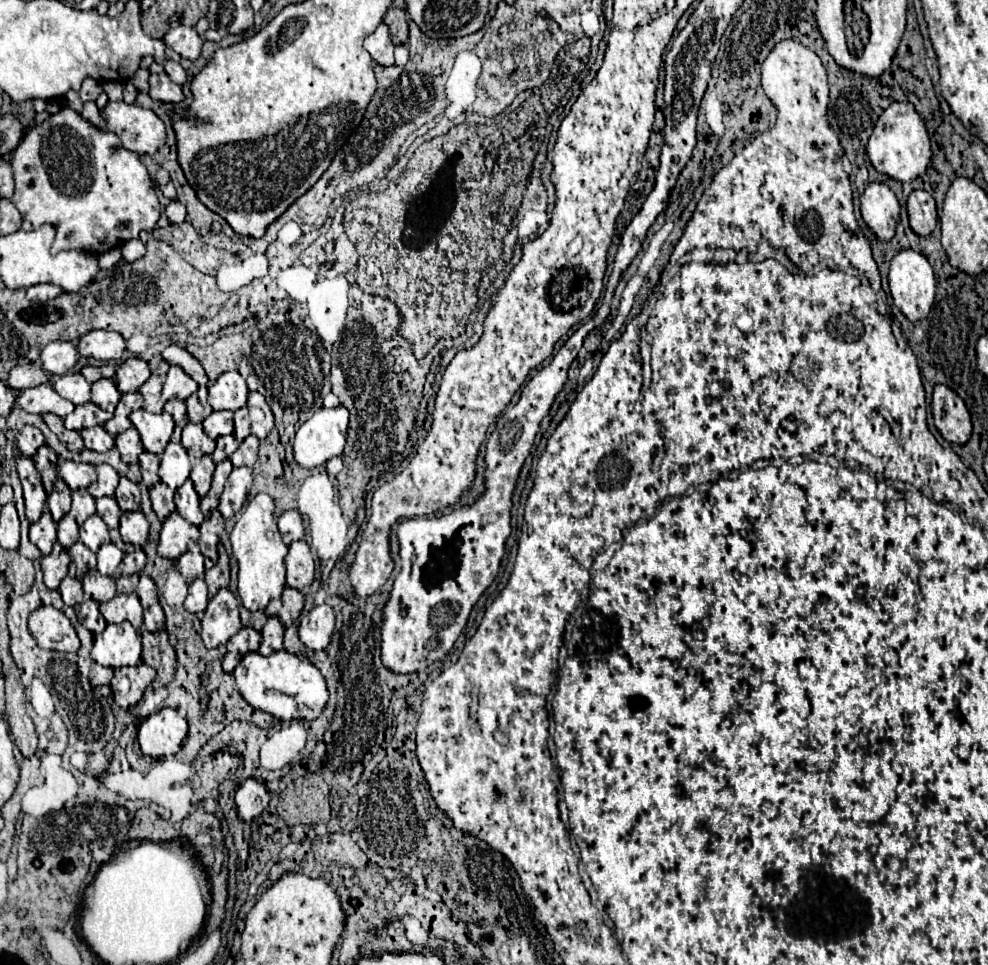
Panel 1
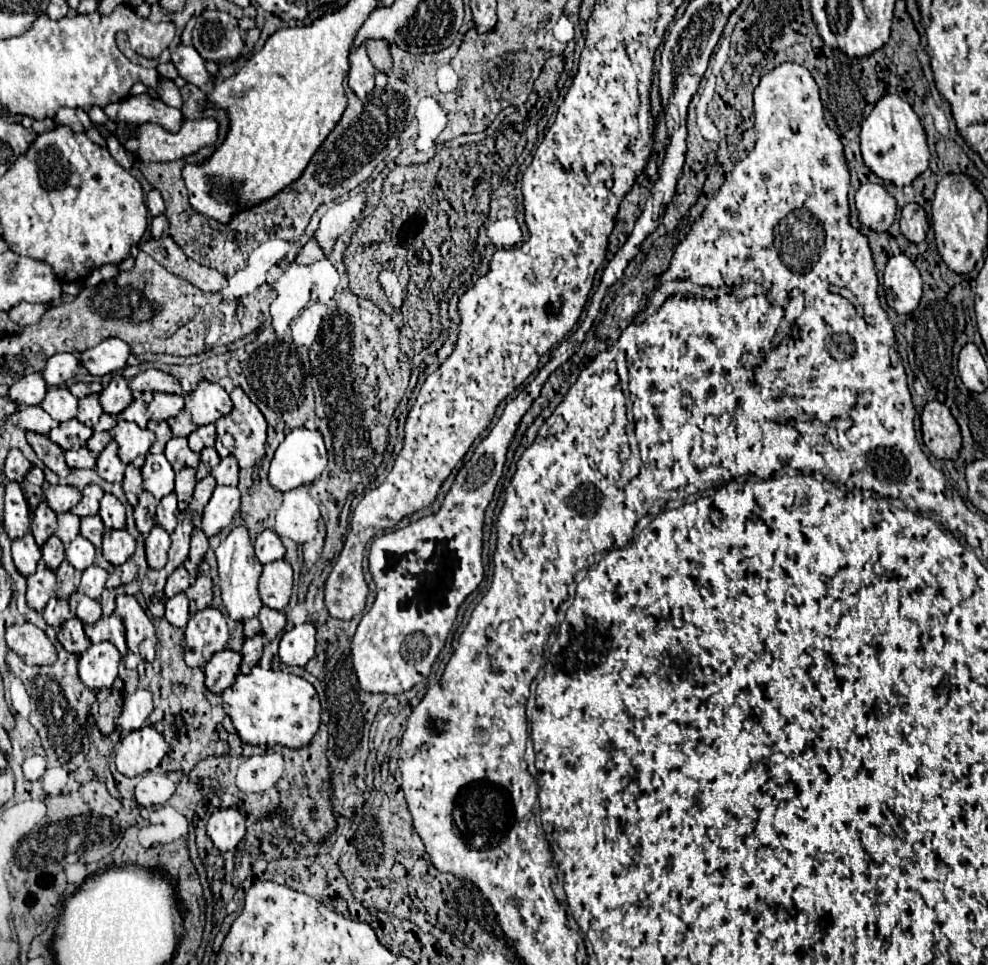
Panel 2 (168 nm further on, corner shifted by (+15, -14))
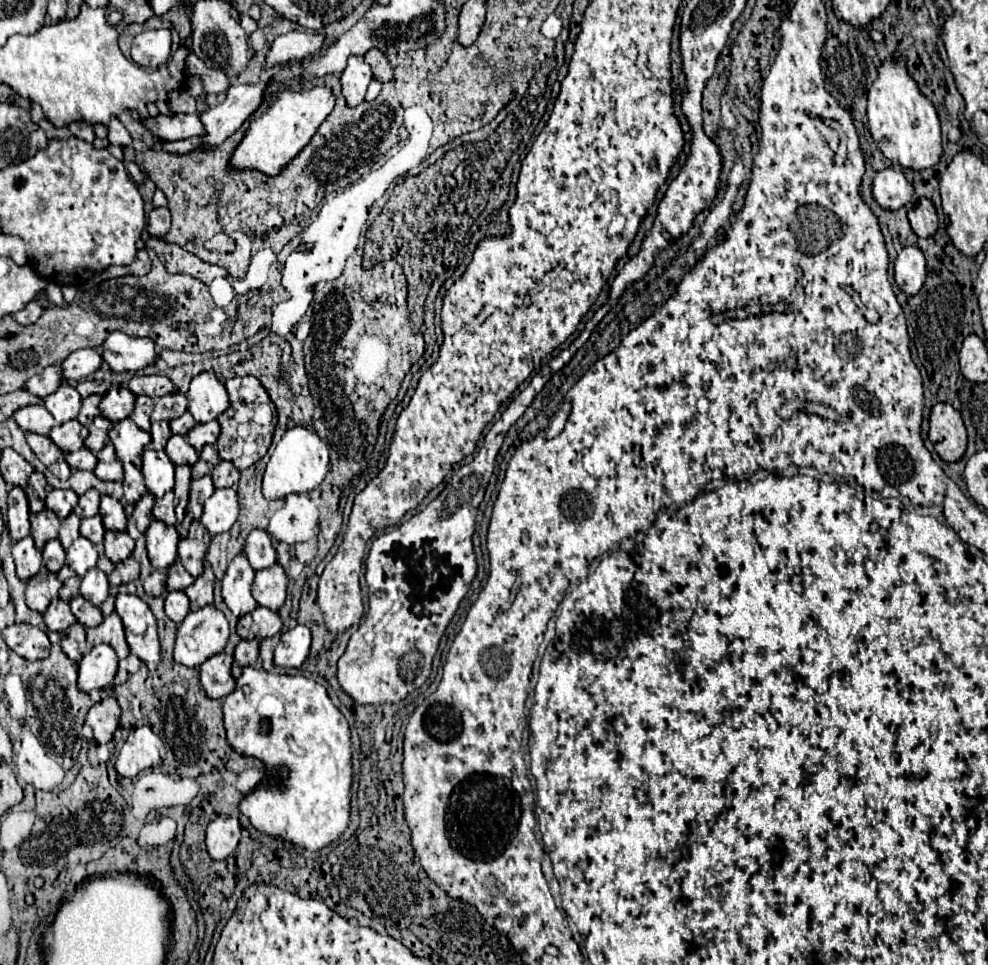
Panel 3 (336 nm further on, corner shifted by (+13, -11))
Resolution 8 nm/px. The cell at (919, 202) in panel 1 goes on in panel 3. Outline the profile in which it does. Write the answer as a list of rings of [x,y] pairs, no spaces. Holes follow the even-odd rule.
[[[923,197],[917,203],[913,203],[913,207],[909,211],[909,221],[911,221],[915,235],[931,237],[939,227],[939,217],[937,217],[937,211],[935,211],[931,199]]]

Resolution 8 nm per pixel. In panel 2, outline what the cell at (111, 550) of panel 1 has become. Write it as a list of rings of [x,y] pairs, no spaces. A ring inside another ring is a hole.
[[[89,566],[83,570],[83,578],[81,578],[81,590],[89,596],[99,600],[103,588],[105,588],[105,580],[107,580],[107,572],[101,566]]]

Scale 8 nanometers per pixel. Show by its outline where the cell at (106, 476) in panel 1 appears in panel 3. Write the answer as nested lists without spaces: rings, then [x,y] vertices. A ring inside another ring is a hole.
[[[89,489],[79,497],[79,503],[73,511],[79,517],[93,517],[99,513],[99,491],[97,489]]]

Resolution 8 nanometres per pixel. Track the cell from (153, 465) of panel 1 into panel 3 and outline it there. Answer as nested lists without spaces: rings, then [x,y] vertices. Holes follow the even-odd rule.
[[[133,463],[123,465],[123,469],[125,469],[125,479],[123,479],[125,499],[129,505],[135,505],[141,499],[141,495],[147,493],[147,487],[143,483],[143,473]]]

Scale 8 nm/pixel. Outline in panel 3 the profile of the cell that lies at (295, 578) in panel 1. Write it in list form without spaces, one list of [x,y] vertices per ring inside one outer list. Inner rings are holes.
[[[271,565],[255,573],[255,581],[251,585],[251,593],[257,605],[267,607],[271,611],[279,611],[287,597],[287,575],[281,565]]]

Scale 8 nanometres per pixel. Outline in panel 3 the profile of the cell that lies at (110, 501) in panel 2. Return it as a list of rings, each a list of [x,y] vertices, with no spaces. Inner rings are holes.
[[[103,495],[101,497],[101,509],[99,509],[99,515],[103,517],[103,525],[111,531],[125,531],[125,523],[127,523],[127,517],[125,517],[125,511],[123,511],[123,505],[109,497],[109,495]]]

